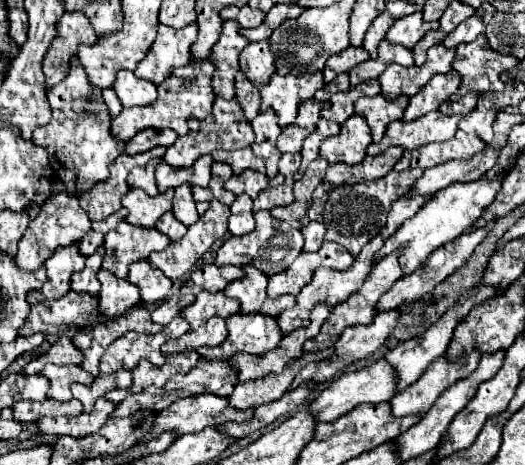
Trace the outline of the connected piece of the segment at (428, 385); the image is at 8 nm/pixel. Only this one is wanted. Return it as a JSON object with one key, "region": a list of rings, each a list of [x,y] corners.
{"region":[[[473,354],[473,358],[465,358],[461,366],[449,366],[449,362],[445,362],[445,356],[441,356],[437,362],[433,362],[433,366],[429,366],[429,370],[425,370],[425,374],[413,386],[409,386],[409,390],[403,390],[401,394],[395,394],[391,398],[391,414],[395,418],[423,418],[433,402],[439,398],[439,394],[451,384],[473,374],[477,364],[477,354]]]}

